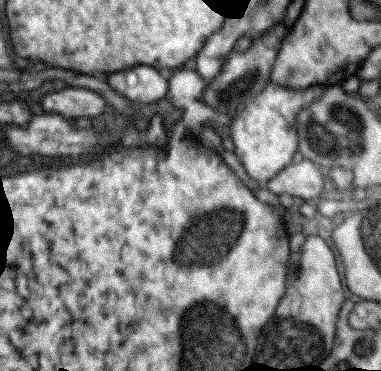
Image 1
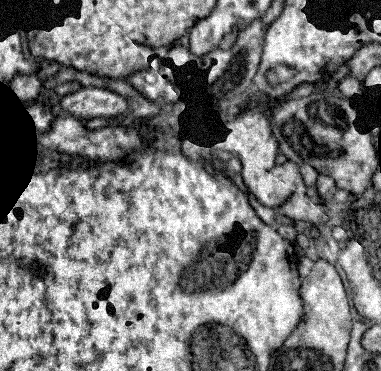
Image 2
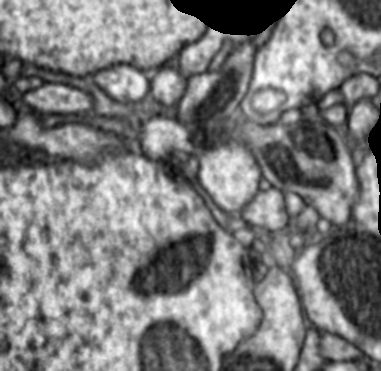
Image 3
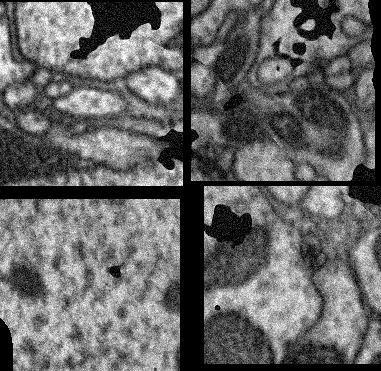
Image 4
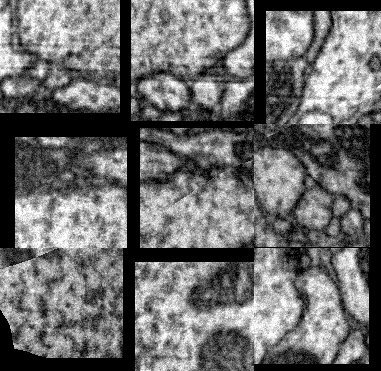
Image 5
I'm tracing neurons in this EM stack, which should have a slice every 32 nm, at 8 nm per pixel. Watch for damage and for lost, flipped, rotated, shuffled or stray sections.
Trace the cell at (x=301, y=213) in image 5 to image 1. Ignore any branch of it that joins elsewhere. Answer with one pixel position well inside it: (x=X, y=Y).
(x=302, y=180)

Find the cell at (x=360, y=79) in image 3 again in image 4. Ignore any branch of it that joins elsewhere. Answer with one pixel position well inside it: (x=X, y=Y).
(x=366, y=54)

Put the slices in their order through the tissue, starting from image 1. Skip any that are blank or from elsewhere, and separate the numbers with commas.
1, 2, 3, 4, 5

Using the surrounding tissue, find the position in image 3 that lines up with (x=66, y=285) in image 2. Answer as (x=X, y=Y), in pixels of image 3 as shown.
(x=20, y=279)

